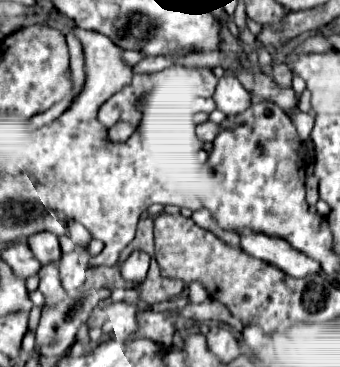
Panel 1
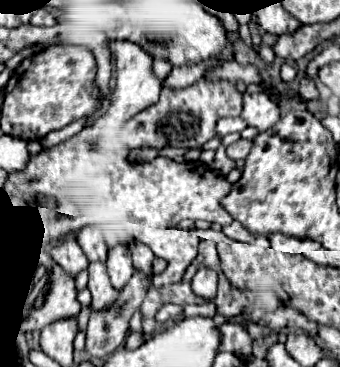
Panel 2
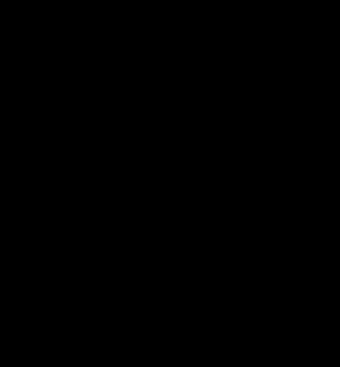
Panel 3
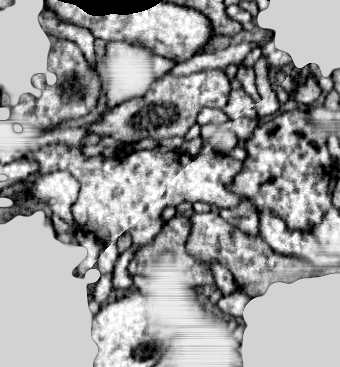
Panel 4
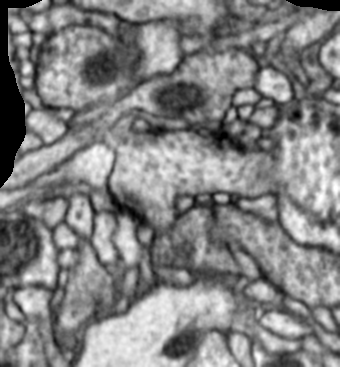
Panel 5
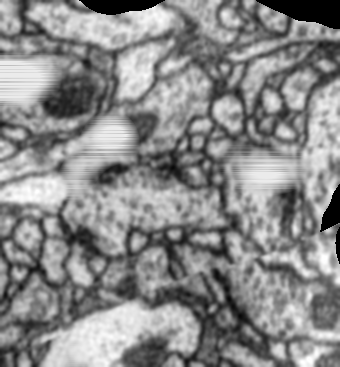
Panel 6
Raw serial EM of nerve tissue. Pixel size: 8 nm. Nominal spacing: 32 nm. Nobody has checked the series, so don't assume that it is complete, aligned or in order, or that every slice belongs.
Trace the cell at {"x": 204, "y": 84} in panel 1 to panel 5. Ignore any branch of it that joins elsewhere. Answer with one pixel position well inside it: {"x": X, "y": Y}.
{"x": 203, "y": 88}

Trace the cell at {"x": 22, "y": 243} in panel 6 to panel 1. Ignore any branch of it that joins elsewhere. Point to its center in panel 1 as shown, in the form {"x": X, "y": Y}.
{"x": 45, "y": 247}

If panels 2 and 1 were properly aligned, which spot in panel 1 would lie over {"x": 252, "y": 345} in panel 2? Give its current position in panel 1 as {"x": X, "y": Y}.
{"x": 173, "y": 335}

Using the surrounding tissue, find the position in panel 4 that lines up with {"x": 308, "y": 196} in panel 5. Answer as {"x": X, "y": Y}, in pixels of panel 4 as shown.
{"x": 286, "y": 206}

